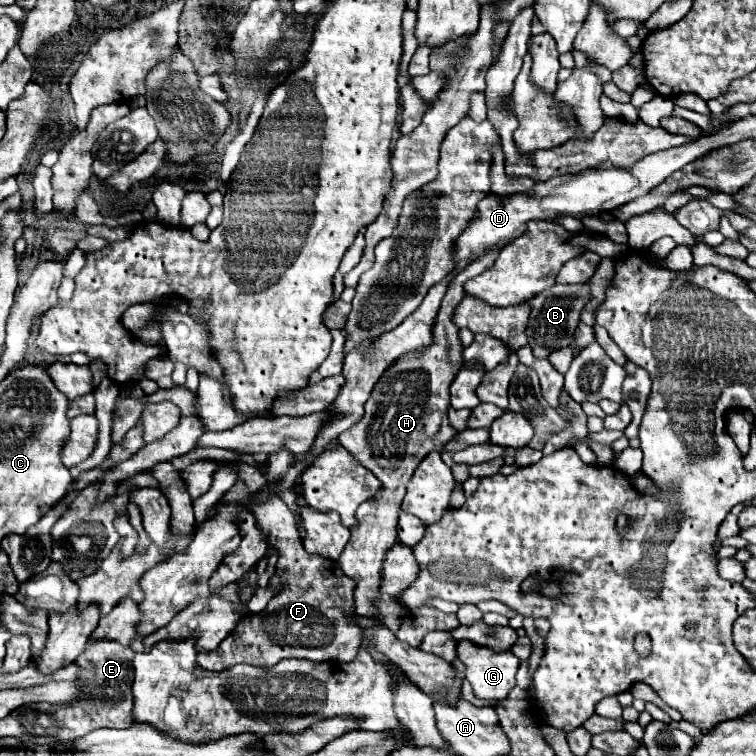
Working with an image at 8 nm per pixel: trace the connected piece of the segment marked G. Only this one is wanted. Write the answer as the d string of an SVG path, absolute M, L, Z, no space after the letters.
M460 640L456 654L466 666L466 680L472 684L474 696L500 702L514 688L514 676L520 660L508 652L492 652L468 640Z

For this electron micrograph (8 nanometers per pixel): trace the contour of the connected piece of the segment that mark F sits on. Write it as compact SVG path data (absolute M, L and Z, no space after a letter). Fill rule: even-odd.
M230 464L230 466L232 468L240 466L240 478L238 484L232 486L228 494L224 494L218 502L238 498L239 502L248 503L256 517L258 528L268 536L268 544L280 552L276 572L282 576L284 590L280 592L280 596L268 602L266 612L262 610L260 614L244 616L244 620L240 620L240 624L236 624L236 628L222 640L220 648L212 652L198 652L198 664L204 670L220 672L240 662L252 666L274 666L282 658L306 658L312 662L354 660L358 648L362 646L362 636L360 630L350 620L350 616L354 614L352 580L348 580L344 572L340 572L338 564L334 568L322 568L322 582L316 580L316 560L324 560L324 564L334 564L334 562L304 552L302 544L298 542L295 517L279 496L272 494L266 502L256 504L254 494L264 489L264 480L256 468L246 464ZM336 588L338 588L338 606L336 606ZM320 614L328 618L334 632L320 632Z

